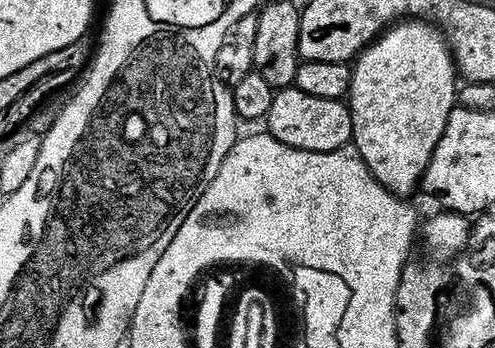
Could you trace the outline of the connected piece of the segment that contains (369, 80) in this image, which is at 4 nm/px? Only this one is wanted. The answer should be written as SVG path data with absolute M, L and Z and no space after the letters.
M401 22L397 29L386 31L376 42L369 45L364 52L356 57L355 63L351 68L349 77L349 95L347 103L349 111L353 113L353 140L355 144L361 147L360 155L366 164L369 165L372 173L376 176L379 183L390 192L402 197L409 198L416 188L422 183L425 172L429 168L429 163L433 160L435 150L439 146L439 142L443 138L443 134L449 125L449 115L453 109L458 107L457 100L457 80L459 81L459 69L452 55L446 56L425 56L425 28L421 22Z

